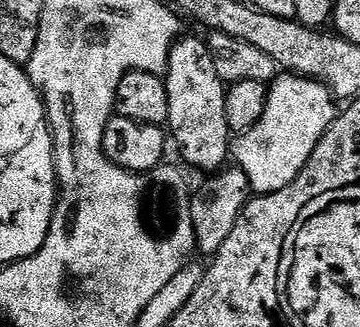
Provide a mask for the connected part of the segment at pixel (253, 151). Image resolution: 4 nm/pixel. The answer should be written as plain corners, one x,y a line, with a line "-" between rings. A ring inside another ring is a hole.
281,73
268,84
268,88
267,109
259,125
240,136
238,143
241,144
235,147
236,166
247,173
249,191
254,196
270,195
291,185
291,181
295,181
307,165
311,153
315,153
315,145
319,145
339,114
332,93
313,79

